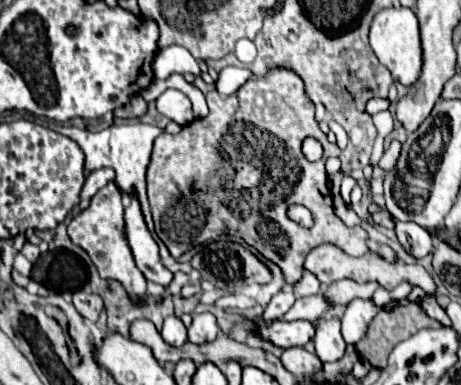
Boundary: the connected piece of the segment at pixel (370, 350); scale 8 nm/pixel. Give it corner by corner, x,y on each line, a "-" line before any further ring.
407,304
393,312
381,310
369,324
367,336
355,344
359,356
373,368
385,368
389,352
423,328
439,328
441,324
429,318
419,304

